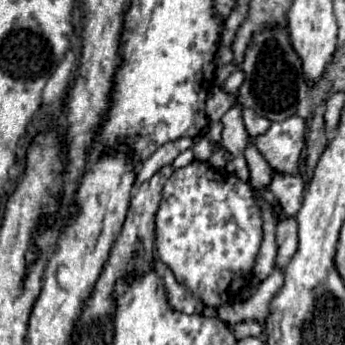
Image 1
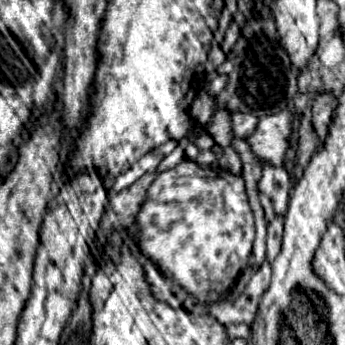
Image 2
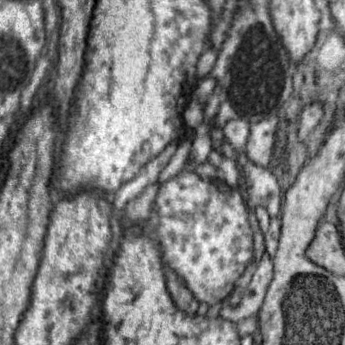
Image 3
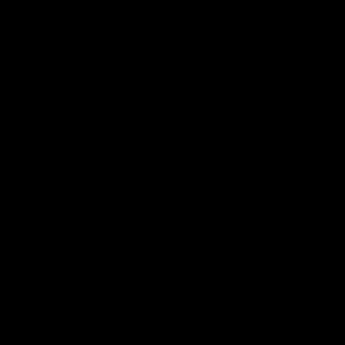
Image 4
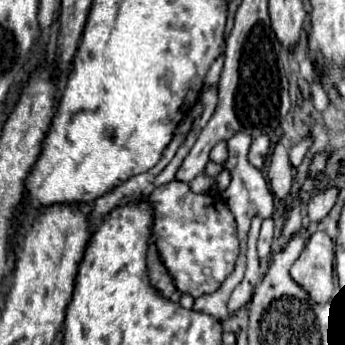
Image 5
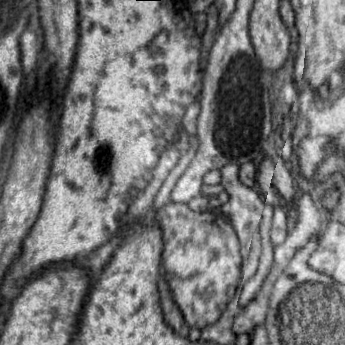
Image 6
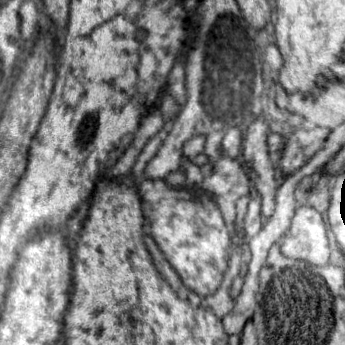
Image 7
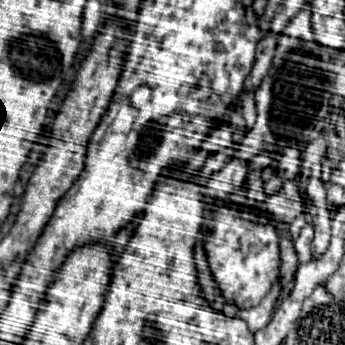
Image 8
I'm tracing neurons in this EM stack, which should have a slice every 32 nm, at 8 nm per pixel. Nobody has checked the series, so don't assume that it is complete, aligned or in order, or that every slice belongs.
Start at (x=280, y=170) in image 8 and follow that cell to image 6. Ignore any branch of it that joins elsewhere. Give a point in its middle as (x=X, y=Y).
(x=247, y=175)

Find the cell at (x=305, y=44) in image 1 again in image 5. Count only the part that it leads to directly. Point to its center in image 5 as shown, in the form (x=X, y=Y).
(x=286, y=12)

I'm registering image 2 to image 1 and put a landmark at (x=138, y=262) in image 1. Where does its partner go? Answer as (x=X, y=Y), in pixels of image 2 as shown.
(x=115, y=257)

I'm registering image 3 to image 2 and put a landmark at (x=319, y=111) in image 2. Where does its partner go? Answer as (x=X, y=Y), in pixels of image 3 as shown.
(x=311, y=114)

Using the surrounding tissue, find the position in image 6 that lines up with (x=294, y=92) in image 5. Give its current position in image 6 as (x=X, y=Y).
(x=276, y=117)

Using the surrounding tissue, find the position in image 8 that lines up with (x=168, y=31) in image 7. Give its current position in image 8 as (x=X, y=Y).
(x=243, y=51)

